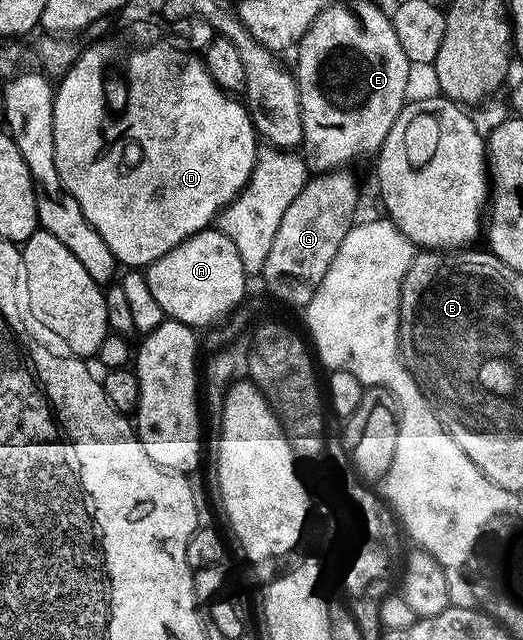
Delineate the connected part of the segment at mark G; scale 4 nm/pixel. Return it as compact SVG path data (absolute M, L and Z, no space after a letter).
M343 168L309 177L302 192L283 213L262 271L262 279L278 301L297 308L307 306L314 292L318 292L318 284L322 284L322 276L326 276L334 256L338 256L346 232L357 221L356 209L360 206L360 186L350 171Z

